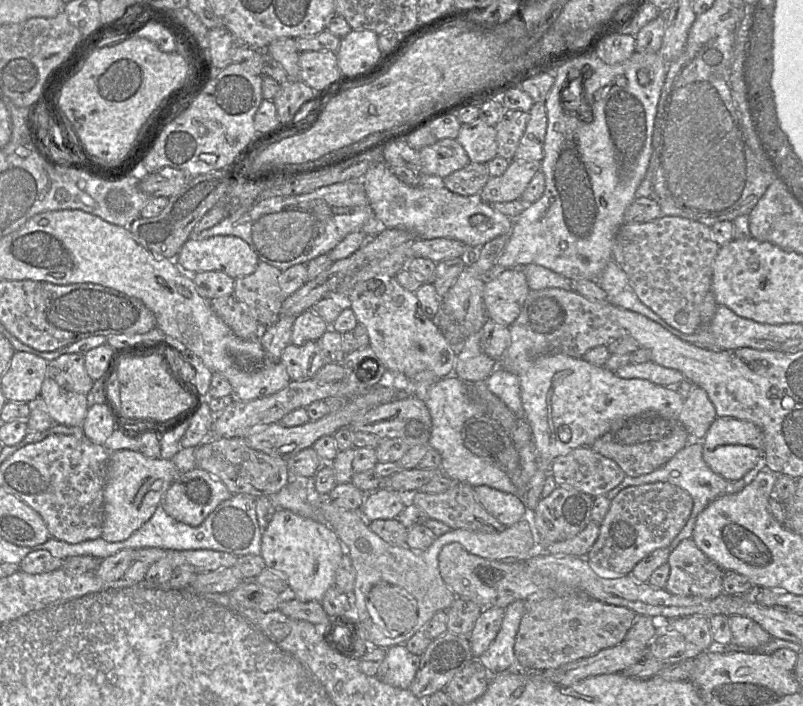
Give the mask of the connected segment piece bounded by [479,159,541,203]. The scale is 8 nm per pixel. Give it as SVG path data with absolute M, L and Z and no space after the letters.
M512 160L508 169L497 177L490 177L479 193L485 203L510 202L518 200L537 172L540 161Z

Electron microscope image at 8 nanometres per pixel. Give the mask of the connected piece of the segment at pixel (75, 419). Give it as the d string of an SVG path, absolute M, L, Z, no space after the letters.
M46 377L42 383L39 402L55 424L82 427L88 411L87 396L68 391Z

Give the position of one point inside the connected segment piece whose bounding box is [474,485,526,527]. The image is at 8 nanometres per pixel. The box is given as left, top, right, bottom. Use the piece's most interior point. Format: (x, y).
(508, 509)

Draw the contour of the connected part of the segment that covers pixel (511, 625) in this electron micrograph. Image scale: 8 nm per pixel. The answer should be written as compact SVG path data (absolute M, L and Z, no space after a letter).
M516 600L505 608L499 633L483 655L478 658L479 663L490 675L517 667L514 645L524 611L524 600Z

